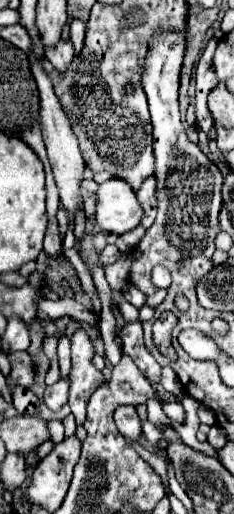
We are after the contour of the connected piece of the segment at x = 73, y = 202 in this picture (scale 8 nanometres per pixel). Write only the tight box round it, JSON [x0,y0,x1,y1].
[32,62,86,216]

